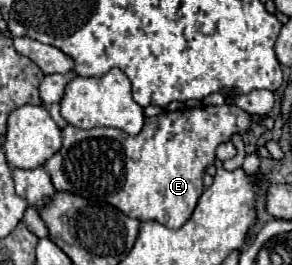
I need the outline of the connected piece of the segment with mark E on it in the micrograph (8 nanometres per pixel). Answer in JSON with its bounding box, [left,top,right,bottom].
[46,102,252,228]

